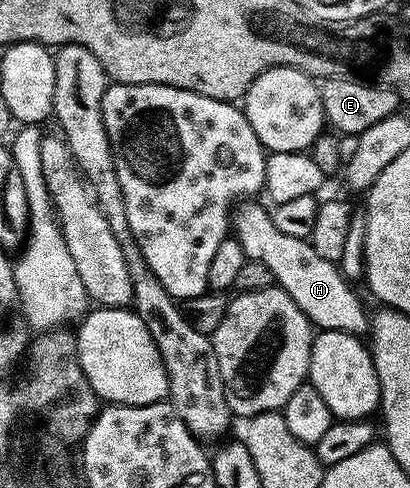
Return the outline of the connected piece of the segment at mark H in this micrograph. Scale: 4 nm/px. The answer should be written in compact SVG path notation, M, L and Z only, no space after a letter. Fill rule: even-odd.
M244 203L235 210L230 225L238 243L242 243L245 258L264 264L270 271L273 282L287 291L290 299L306 314L317 330L333 329L343 333L364 335L370 329L370 313L364 310L360 297L348 289L350 282L343 276L335 261L322 259L314 251L311 240L294 239L274 227L271 212L256 203ZM241 208L241 209L240 209Z

